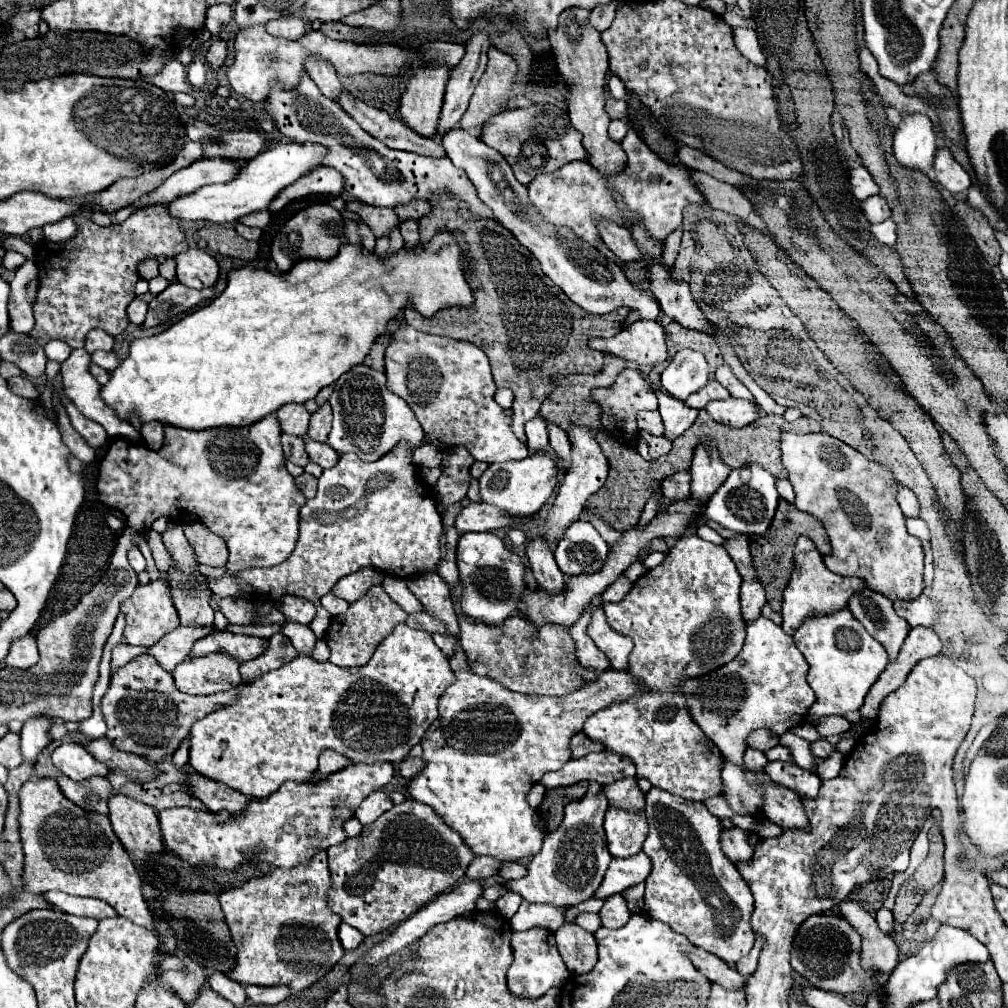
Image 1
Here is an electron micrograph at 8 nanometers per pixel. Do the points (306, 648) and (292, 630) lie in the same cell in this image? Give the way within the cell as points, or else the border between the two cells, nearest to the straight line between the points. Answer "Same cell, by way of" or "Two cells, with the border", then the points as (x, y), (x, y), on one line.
Same cell, by way of (303, 649), (298, 636)

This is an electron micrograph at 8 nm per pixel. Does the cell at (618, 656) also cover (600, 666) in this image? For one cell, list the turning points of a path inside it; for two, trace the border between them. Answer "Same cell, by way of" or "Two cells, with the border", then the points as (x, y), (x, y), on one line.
Two cells, with the border (600, 604), (593, 613), (590, 625), (588, 626), (588, 634), (596, 643), (596, 646), (608, 657), (610, 661), (609, 669)

